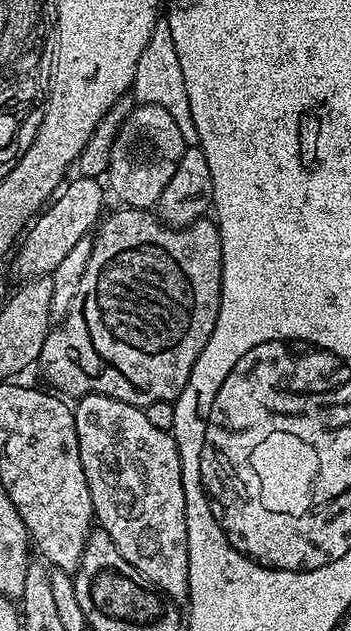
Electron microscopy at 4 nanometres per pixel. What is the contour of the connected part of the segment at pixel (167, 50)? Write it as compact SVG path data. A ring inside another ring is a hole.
M159 18L154 24L152 34L148 38L148 46L144 46L140 62L136 62L132 96L135 96L138 104L164 106L164 110L172 114L176 126L180 126L180 134L187 148L198 147L196 122L192 122L192 106L188 106L188 90L184 87L184 73L180 70L180 54L176 54L176 46L172 42L172 30L165 18Z

